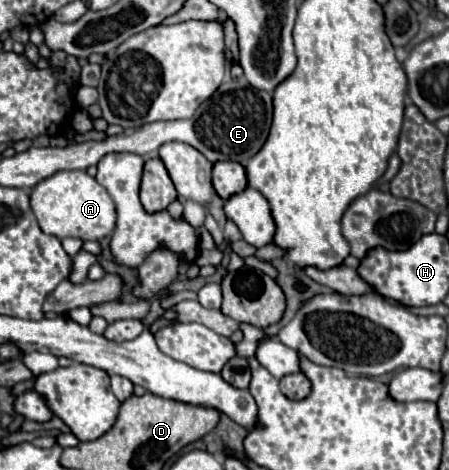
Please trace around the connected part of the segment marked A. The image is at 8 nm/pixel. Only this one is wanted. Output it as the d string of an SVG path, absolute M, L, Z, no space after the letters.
M83 170L55 172L41 180L31 190L29 204L39 228L57 238L73 236L81 240L103 240L115 228L115 204L111 204L111 196L107 196L107 190Z

